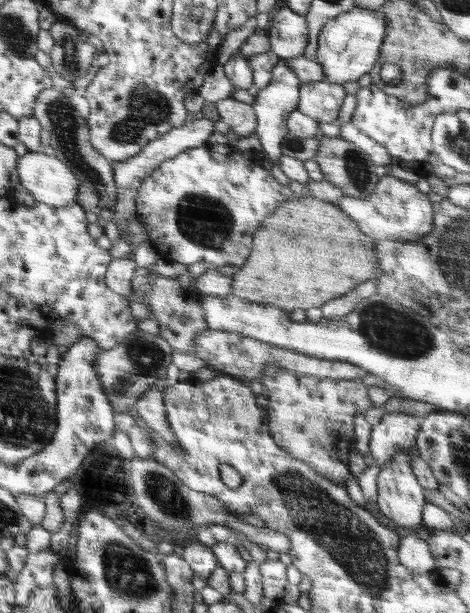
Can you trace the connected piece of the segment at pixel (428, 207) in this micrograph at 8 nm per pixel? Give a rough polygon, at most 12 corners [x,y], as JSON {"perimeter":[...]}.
{"perimeter":[[393,175],[335,204],[374,242],[433,232],[434,203]]}

